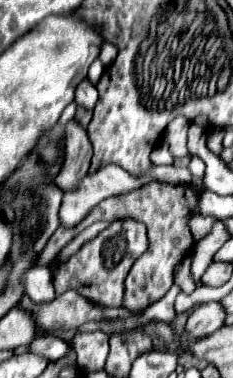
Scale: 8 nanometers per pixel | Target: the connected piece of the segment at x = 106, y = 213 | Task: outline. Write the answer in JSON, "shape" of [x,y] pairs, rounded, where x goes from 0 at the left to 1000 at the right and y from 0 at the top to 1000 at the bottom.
{"shape":[[[708,484],[622,489],[622,500],[588,500],[588,511],[554,511],[536,521],[476,521],[476,526],[425,537],[416,548],[399,548],[391,563],[339,595],[322,595],[305,606],[262,601],[253,611],[236,611],[193,653],[193,669],[176,669],[176,680],[159,685],[159,701],[210,701],[210,690],[227,690],[253,675],[253,664],[322,622],[339,622],[365,601],[382,601],[408,585],[476,585],[476,579],[528,579],[528,574],[588,579],[588,585],[622,590],[622,601],[631,601],[639,659],[614,680],[597,680],[579,690],[579,706],[554,717],[554,728],[536,738],[536,791],[528,791],[528,812],[588,828],[579,817],[639,812],[648,802],[682,796],[734,765],[751,701],[828,653],[828,627],[811,616],[803,585],[820,569],[845,563],[845,537],[854,537],[854,516],[837,500],[742,495],[742,489],[708,489]]]}

